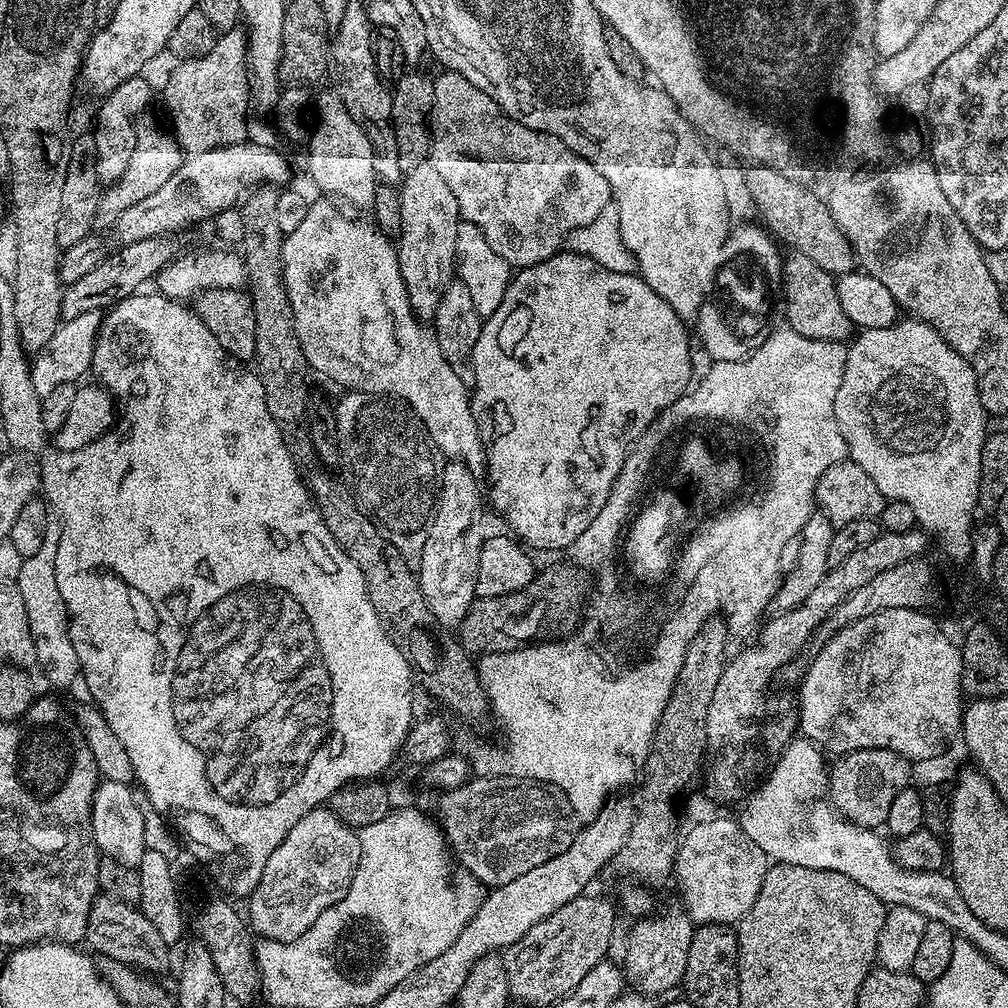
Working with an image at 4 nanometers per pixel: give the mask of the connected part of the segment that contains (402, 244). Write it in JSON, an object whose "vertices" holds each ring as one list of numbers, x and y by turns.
{"vertices":[[431,162,414,166,403,173,398,188,402,202,402,230,396,244,396,257,406,282,406,294,416,317,422,322,436,319,444,287,454,279,458,226,462,222,454,190,438,175]]}

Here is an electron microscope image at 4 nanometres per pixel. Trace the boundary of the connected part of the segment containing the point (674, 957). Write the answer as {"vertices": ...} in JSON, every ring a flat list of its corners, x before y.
{"vertices":[[668,908,665,912,657,911,651,916,637,919,633,923,636,925,628,932,622,971,625,981,640,994,660,998,663,992,681,987,686,974,686,958,690,954,694,925,687,912,676,908]]}

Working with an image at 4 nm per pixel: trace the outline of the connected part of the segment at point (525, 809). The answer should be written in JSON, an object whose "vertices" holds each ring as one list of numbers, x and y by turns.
{"vertices":[[500,776,493,782,492,788,482,781,473,779,471,782,460,788,450,788,439,793,440,795,440,816,438,823,443,831,445,841,456,856,460,859,460,864,469,872,473,881,479,882,484,886,495,886,514,882,514,878,522,878,522,874,527,874,529,870,534,870,534,866,542,866,543,863,550,862,552,858,558,857,574,842,575,834,578,829,578,821,575,812,572,810,571,802,566,798,566,794,558,786,544,784,540,780,526,780,523,776]]}

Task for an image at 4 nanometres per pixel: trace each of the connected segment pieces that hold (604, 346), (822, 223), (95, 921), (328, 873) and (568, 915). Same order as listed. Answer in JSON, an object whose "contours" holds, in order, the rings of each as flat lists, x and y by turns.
{"contours":[[[561,250,555,256,546,258,546,262,519,269,509,280,502,306,498,306,498,310,494,310,494,314,483,321,478,342,474,346,471,379,474,387,470,399,474,422,484,447,486,472,492,475,492,489,487,489,487,499,495,515,508,523,507,531,519,543,529,549,537,548,540,552,571,549,576,539,585,532,586,526,590,526,590,522,594,522,594,518,601,513,633,444,693,383,692,348,688,345,688,332,684,328,687,328,685,321,674,314,674,310,670,310,670,306,662,302,662,298,658,298,658,294,654,294,654,290,650,290,650,286,646,286,639,275,606,270,606,266,594,262,594,258,586,258,577,252]],[[750,167,752,168,748,169,744,176,744,188,748,191,748,196,752,199,752,204,756,207,757,214,761,216,759,219,762,221,763,227,781,245,789,244,787,247,791,251,806,254,806,258,810,258,810,262,818,262,818,266,822,266,822,270,826,270,833,278,839,278,854,271,852,247,846,238,846,234,842,234,842,230,834,222,832,213,828,211,827,203,823,199,819,200,810,189,803,188,798,181,791,180,788,176,783,176,778,170,779,167]],[[97,895,94,906,90,906,90,918,84,940,97,957,117,960,120,964,135,966,145,973,164,972,168,968,170,945,162,942,158,930,154,930,154,926,141,914,139,907,113,896]],[[321,806,302,814,290,834,282,838,282,846,270,854,266,870,258,886,247,897,246,920,257,937,278,942,290,942,302,938,310,926,314,926,318,914,330,910,350,890,354,874,358,870,360,837,357,829,339,820,331,808]],[[583,894,532,926,502,954,509,995,530,1006,554,1006,607,957,616,924,613,906]]]}

